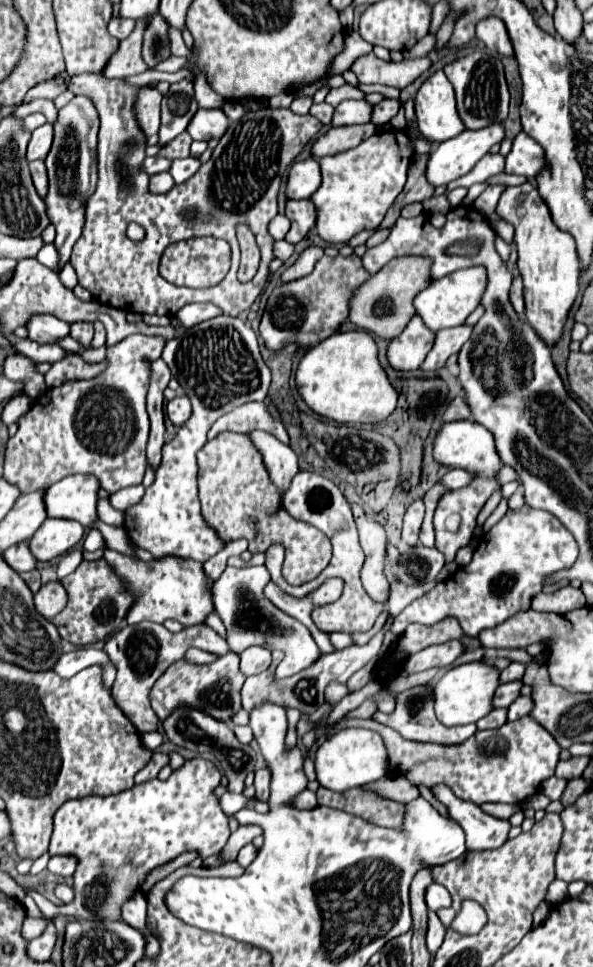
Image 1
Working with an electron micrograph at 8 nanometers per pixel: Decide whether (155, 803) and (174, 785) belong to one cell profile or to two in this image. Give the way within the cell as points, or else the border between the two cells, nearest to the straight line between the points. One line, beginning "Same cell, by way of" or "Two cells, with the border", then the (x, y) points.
Same cell, by way of (166, 798)

